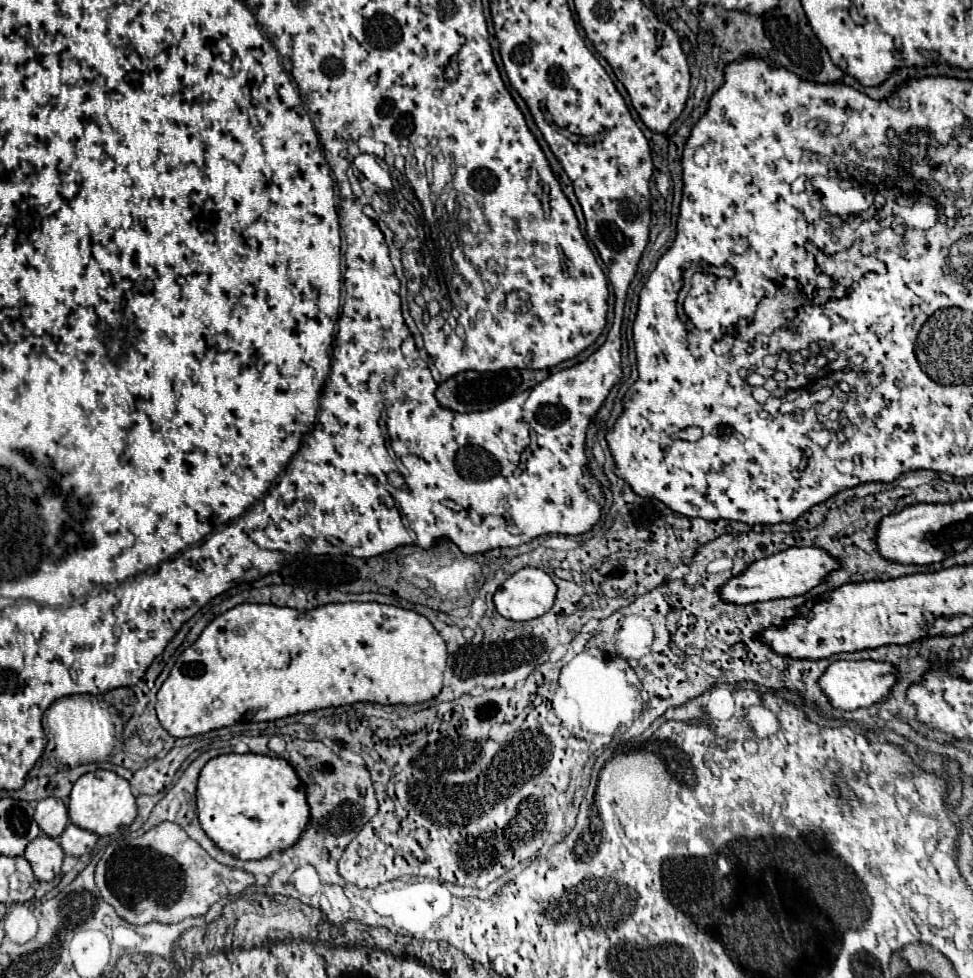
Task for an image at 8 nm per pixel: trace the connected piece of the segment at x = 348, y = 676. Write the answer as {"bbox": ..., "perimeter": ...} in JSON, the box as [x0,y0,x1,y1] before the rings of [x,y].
{"bbox":[157,602,447,738],"perimeter":[[[345,602],[345,604],[325,604],[315,610],[295,610],[295,608],[281,608],[273,604],[239,604],[225,614],[219,614],[213,618],[207,628],[201,632],[197,642],[189,646],[187,650],[181,652],[177,658],[175,666],[171,668],[169,678],[163,682],[163,686],[157,692],[157,716],[161,726],[175,738],[185,738],[185,736],[195,736],[195,734],[205,734],[215,728],[231,726],[235,722],[269,722],[285,716],[293,716],[299,712],[311,712],[319,708],[331,708],[331,706],[343,706],[343,704],[353,704],[353,702],[377,702],[377,704],[417,704],[417,702],[427,702],[435,698],[441,692],[443,686],[443,672],[447,662],[447,646],[441,634],[433,628],[433,624],[417,614],[415,610],[399,608],[399,606],[389,606],[389,604],[379,604],[379,602]]]}

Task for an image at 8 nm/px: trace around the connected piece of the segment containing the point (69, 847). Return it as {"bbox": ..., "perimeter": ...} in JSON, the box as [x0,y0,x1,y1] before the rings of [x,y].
{"bbox":[57,824,99,856],"perimeter":[[[69,824],[63,830],[63,834],[57,838],[57,842],[65,850],[65,854],[69,854],[69,856],[83,856],[83,854],[89,854],[95,848],[97,838],[99,838],[97,834],[87,832],[83,828],[75,826],[75,824]]]}

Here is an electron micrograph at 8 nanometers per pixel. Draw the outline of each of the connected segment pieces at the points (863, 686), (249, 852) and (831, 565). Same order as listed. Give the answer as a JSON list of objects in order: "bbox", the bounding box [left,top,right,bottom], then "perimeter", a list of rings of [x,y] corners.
[{"bbox":[819,660,897,710],"perimeter":[[[835,660],[829,668],[819,676],[819,688],[829,698],[829,704],[837,710],[857,710],[867,708],[885,696],[889,696],[891,686],[897,682],[897,670],[887,662],[875,660]]]},{"bbox":[197,754,311,860],"perimeter":[[[221,754],[211,758],[197,782],[197,816],[203,832],[213,840],[213,844],[233,854],[239,860],[261,860],[273,852],[287,850],[299,842],[299,836],[307,828],[307,820],[311,820],[305,784],[299,780],[295,768],[287,764],[283,758],[265,756],[265,754]]]},{"bbox":[719,548,839,604],"perimeter":[[[787,548],[763,560],[755,560],[739,576],[731,576],[731,580],[719,588],[719,598],[727,604],[753,604],[773,598],[799,596],[823,582],[823,578],[835,568],[839,568],[839,562],[821,548]]]}]

